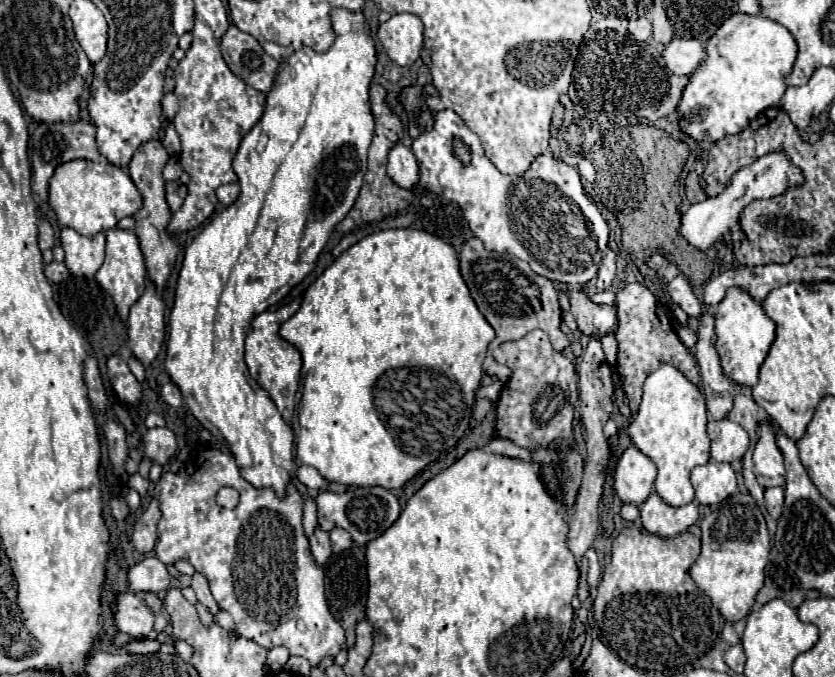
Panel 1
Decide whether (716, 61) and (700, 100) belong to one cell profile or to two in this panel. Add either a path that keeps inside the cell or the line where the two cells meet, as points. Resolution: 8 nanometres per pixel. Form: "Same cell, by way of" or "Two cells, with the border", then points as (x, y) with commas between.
Same cell, by way of (708, 81)

